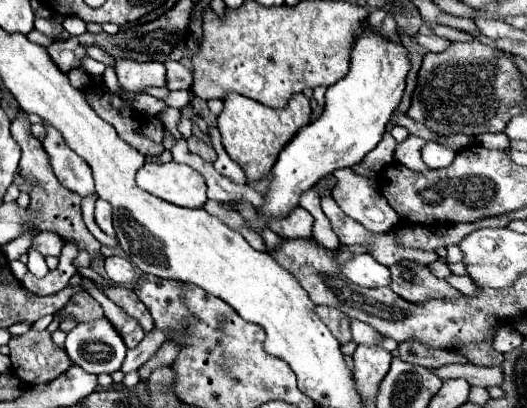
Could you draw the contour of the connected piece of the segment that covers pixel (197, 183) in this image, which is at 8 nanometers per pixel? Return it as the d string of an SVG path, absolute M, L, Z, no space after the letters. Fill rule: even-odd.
M146 161L136 173L136 183L150 195L180 207L202 207L208 199L204 177L192 167L176 161L164 165Z

